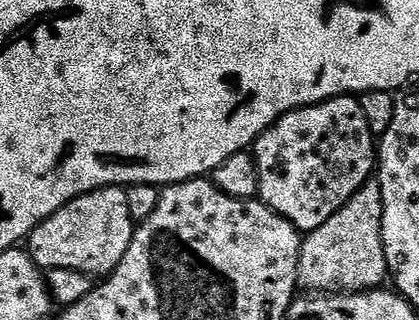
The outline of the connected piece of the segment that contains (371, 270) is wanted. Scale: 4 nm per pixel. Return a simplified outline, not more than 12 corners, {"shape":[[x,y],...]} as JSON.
{"shape":[[378,179],[303,236],[311,294],[388,279]]}

